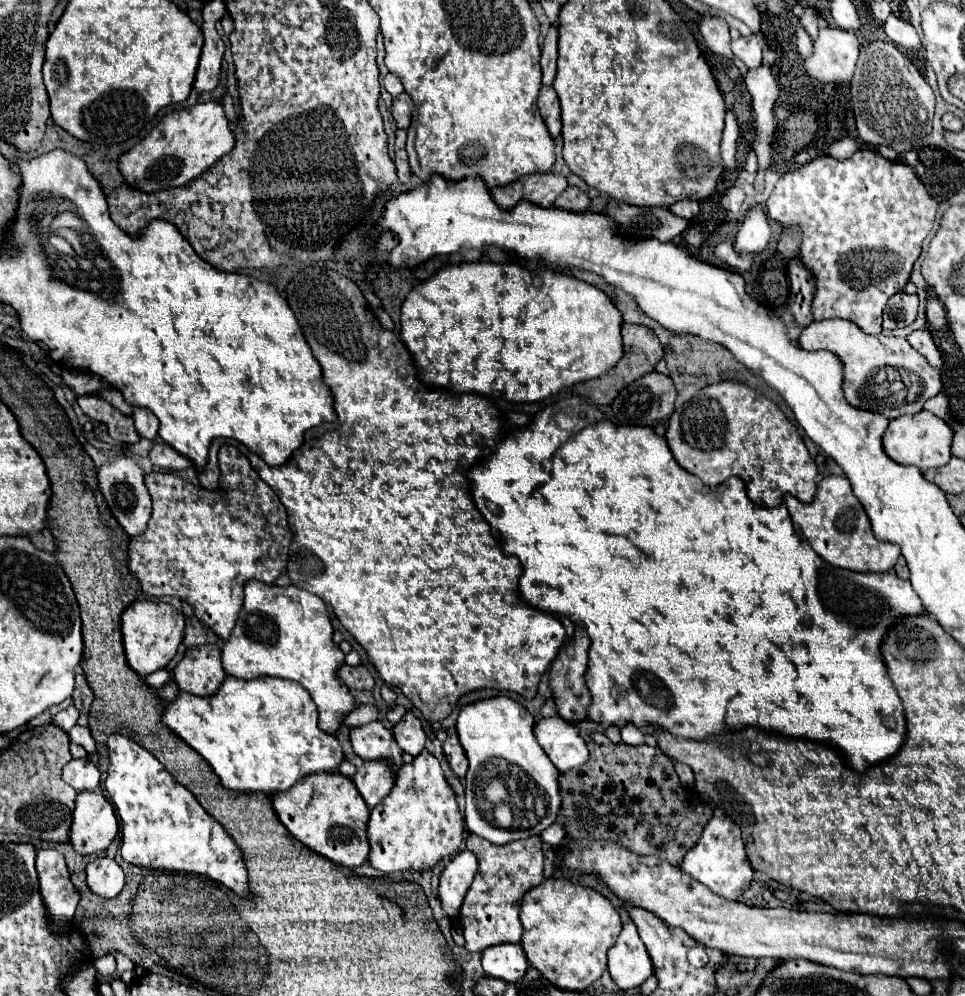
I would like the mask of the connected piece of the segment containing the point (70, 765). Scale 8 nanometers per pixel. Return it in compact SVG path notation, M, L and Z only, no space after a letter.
M89 758L71 760L63 766L63 780L77 792L91 792L99 788L99 768Z

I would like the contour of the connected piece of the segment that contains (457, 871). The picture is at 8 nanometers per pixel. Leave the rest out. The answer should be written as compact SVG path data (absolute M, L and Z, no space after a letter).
M463 850L459 852L443 870L441 882L439 882L439 898L443 904L443 910L455 920L459 916L459 908L463 904L463 896L467 888L471 886L471 880L477 872L477 860L475 854Z

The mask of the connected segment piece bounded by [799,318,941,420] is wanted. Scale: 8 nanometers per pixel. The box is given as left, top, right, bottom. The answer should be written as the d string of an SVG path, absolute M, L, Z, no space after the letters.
M843 318L811 322L799 336L803 350L829 350L843 362L843 394L853 408L869 410L887 416L889 420L901 414L917 414L925 400L941 390L941 376L935 368L905 340L895 336L869 336L857 324Z

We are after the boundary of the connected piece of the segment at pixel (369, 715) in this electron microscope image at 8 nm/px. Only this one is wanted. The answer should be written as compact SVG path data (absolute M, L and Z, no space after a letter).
M359 704L353 712L347 714L347 720L345 720L345 726L349 728L355 728L355 726L363 726L363 724L369 724L373 720L377 720L379 712L375 706L365 706L365 704Z

